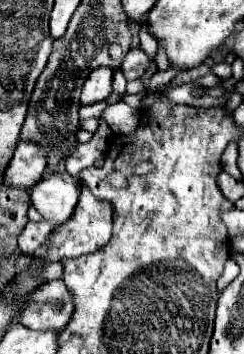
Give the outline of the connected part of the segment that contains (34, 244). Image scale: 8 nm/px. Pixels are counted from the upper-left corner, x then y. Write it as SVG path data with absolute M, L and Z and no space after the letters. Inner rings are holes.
M29 221L25 225L25 229L21 231L19 235L19 245L21 245L21 251L23 253L35 253L51 235L55 227L49 225L49 221L39 221L39 223L33 223Z

